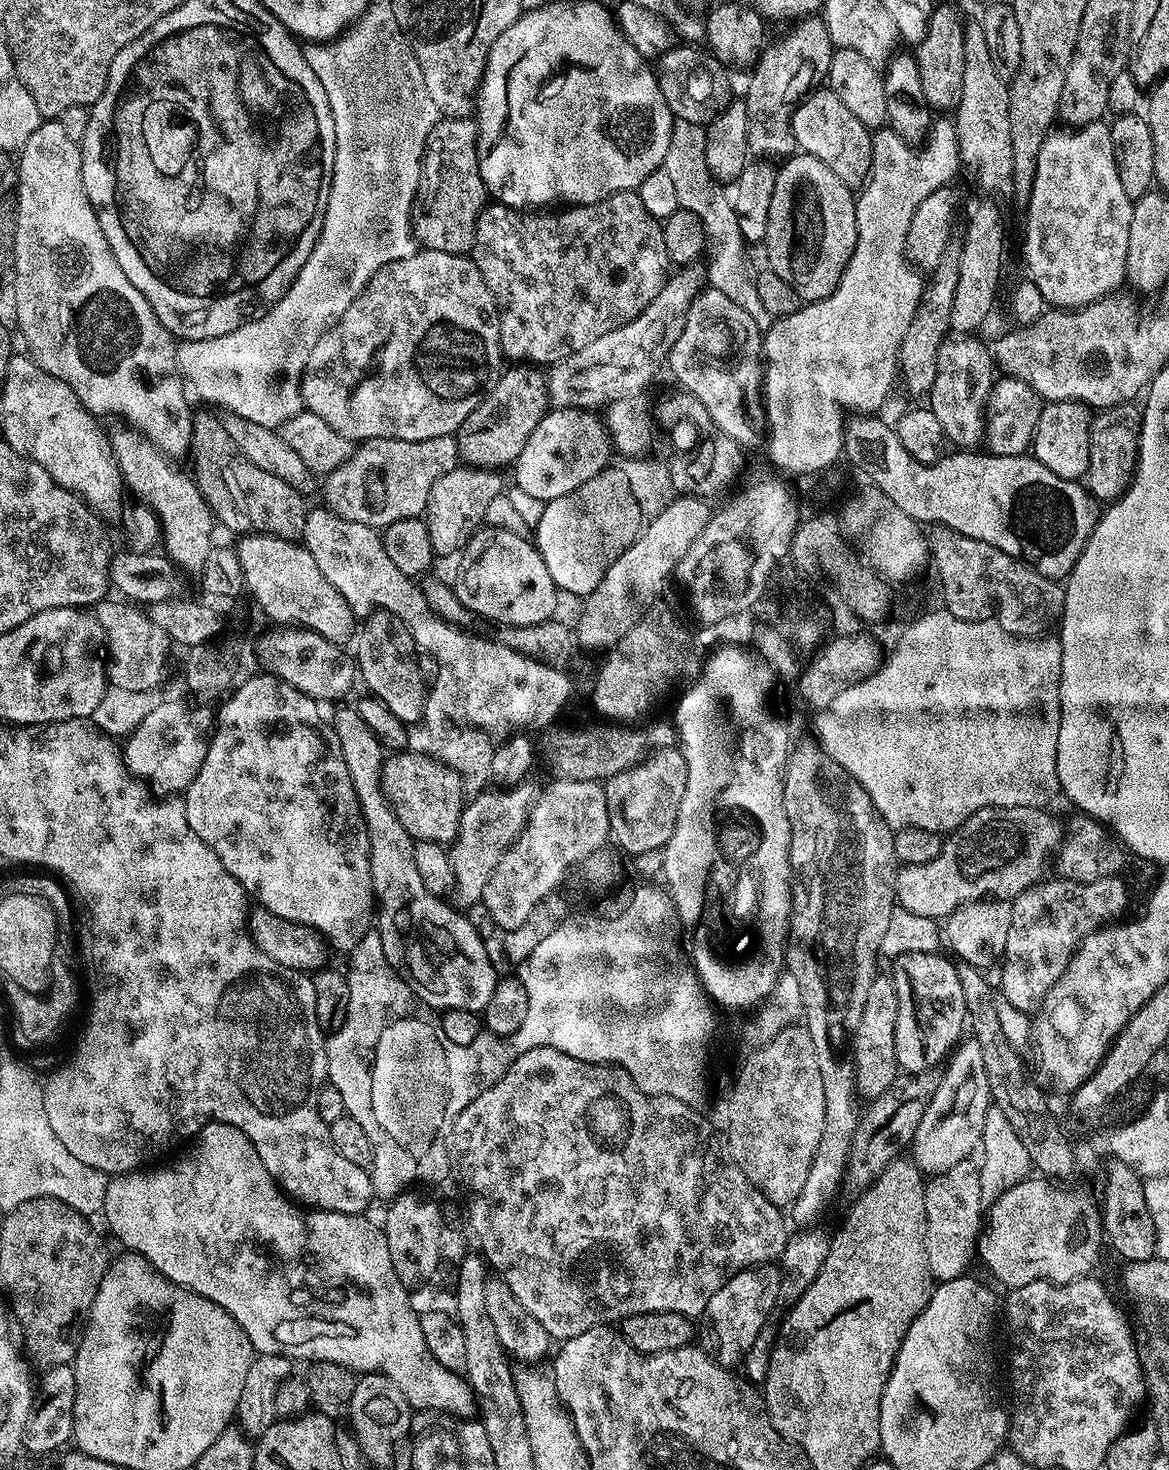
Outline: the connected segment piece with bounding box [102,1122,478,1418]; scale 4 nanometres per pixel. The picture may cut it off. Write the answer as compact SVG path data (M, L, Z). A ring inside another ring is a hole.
M222 1122L204 1124L184 1150L185 1152L177 1160L169 1159L164 1162L169 1162L169 1164L164 1164L161 1168L148 1166L143 1170L119 1173L109 1179L102 1219L104 1218L108 1223L109 1230L125 1244L123 1247L127 1251L137 1252L142 1258L146 1258L146 1262L155 1266L170 1282L183 1288L189 1288L191 1292L197 1292L202 1298L210 1298L210 1302L222 1306L226 1310L226 1314L230 1314L230 1318L234 1318L234 1322L238 1322L238 1326L242 1326L246 1338L250 1338L253 1349L257 1353L287 1356L293 1361L334 1362L357 1374L377 1372L390 1378L390 1382L394 1382L394 1386L398 1386L398 1390L402 1390L402 1398L406 1398L408 1405L417 1413L445 1412L448 1415L445 1417L448 1418L472 1418L477 1415L478 1401L472 1392L472 1387L468 1385L467 1379L459 1372L446 1370L430 1354L426 1342L421 1338L420 1316L412 1309L412 1304L408 1301L409 1289L404 1288L398 1282L398 1274L394 1274L394 1262L390 1262L390 1246L386 1246L384 1230L379 1223L371 1224L366 1218L367 1215L364 1214L305 1211L299 1203L293 1202L285 1195L280 1185L276 1183L276 1179L270 1174L270 1170L266 1170L266 1166L262 1166L262 1158L258 1158L258 1154L254 1150L254 1142L250 1142L250 1138L246 1138L246 1134L242 1134L242 1130L238 1130L238 1126L230 1126Z

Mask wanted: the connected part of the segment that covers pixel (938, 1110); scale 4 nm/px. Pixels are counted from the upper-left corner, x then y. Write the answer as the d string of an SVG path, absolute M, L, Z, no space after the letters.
M976 1039L967 1040L965 1044L955 1045L956 1053L949 1058L944 1077L942 1074L937 1079L933 1096L929 1098L916 1133L911 1138L910 1160L921 1173L944 1172L950 1166L965 1163L975 1148L977 1151L980 1135L993 1107L994 1097L987 1080L982 1048Z

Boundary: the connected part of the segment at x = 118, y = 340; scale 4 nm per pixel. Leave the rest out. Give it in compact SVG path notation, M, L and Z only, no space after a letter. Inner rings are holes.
M48 118L38 126L38 130L34 130L34 134L30 134L26 146L18 153L18 159L20 159L20 172L18 171L18 183L14 189L16 229L14 230L10 272L16 275L12 280L12 300L16 303L16 324L20 327L25 342L28 343L27 355L31 356L32 361L42 370L46 370L46 374L66 382L66 386L74 389L89 412L100 418L121 416L122 419L129 420L133 424L131 427L147 443L155 446L165 456L169 458L187 457L192 446L194 412L193 409L188 409L188 400L184 397L186 384L176 370L177 341L172 333L166 330L166 326L162 326L162 322L158 322L150 302L146 302L146 298L142 298L140 291L134 287L134 282L130 282L130 278L126 278L126 274L122 274L122 266L118 266L118 258L114 258L114 254L110 250L110 242L106 242L106 234L102 234L102 226L98 222L96 211L86 194L86 186L82 182L82 158L79 144L75 144L66 135L66 130L60 125L59 119Z

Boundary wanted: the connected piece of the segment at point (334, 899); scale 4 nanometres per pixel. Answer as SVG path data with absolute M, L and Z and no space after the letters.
M263 674L252 676L224 705L214 720L210 732L206 758L198 770L198 774L188 783L182 799L186 806L186 822L190 822L190 830L218 854L222 866L234 874L234 878L259 907L278 914L278 918L286 918L295 924L305 924L315 928L321 936L330 941L331 947L350 950L356 945L358 937L369 927L368 911L374 908L372 875L370 874L370 850L368 835L364 825L364 817L360 814L360 803L356 800L356 791L350 778L350 770L346 766L346 758L342 754L342 746L338 746L338 738L327 723L320 721L320 708L313 697L300 692L277 676Z

